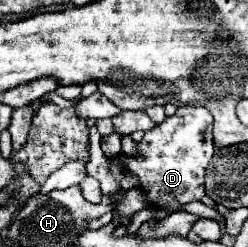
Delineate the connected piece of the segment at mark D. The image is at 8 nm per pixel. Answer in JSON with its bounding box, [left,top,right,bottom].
[111,107,215,209]

